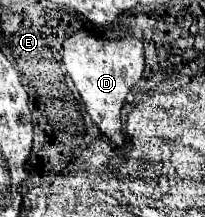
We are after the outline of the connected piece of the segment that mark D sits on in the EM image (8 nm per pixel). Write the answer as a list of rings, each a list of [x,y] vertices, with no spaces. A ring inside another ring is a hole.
[[[83,30],[73,32],[63,42],[63,64],[67,66],[67,72],[81,94],[85,110],[93,118],[97,128],[115,146],[123,146],[125,136],[121,132],[121,108],[125,104],[125,96],[141,80],[145,68],[141,40],[133,36],[121,40],[107,40],[107,38],[97,38],[93,34],[85,34]]]

